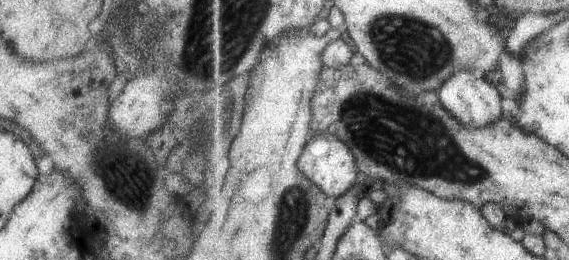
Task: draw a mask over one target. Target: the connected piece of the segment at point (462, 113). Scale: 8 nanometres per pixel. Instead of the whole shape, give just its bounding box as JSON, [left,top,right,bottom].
[438,70,502,127]

